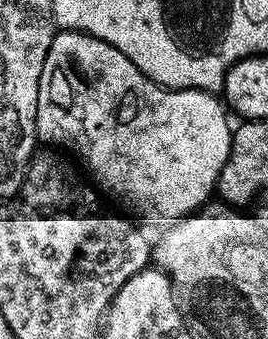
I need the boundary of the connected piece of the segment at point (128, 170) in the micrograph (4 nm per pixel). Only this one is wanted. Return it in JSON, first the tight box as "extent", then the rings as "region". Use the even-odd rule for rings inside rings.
{"extent":[36,39,234,223],"region":[[[76,39],[80,41],[60,40],[52,40],[50,51],[46,55],[46,63],[42,67],[40,98],[38,99],[38,111],[36,112],[37,138],[43,144],[44,141],[48,144],[45,146],[55,147],[60,151],[69,149],[70,152],[77,153],[84,160],[85,167],[92,172],[93,178],[91,177],[91,180],[105,194],[108,192],[112,197],[120,197],[122,204],[129,205],[134,212],[141,213],[144,217],[157,217],[158,220],[164,221],[163,223],[171,223],[189,217],[201,207],[207,206],[209,204],[208,196],[213,196],[216,193],[218,175],[222,171],[222,167],[228,162],[228,156],[232,154],[234,129],[231,124],[228,126],[230,113],[225,102],[219,96],[203,93],[201,89],[165,89],[157,81],[153,81],[145,73],[138,71],[138,67],[134,67],[134,63],[130,63],[130,59],[126,59],[126,55],[122,55],[122,51],[118,51],[118,47],[110,47],[110,43],[102,43],[91,39]]]}

